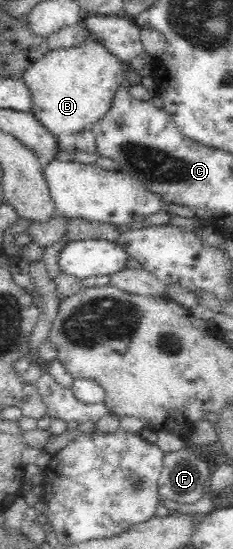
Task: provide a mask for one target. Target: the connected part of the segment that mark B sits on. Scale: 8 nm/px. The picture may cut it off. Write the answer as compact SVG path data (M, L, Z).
M92 36L80 46L49 50L21 75L31 92L30 112L56 138L77 135L93 127L111 107L119 85L125 81L121 60Z

